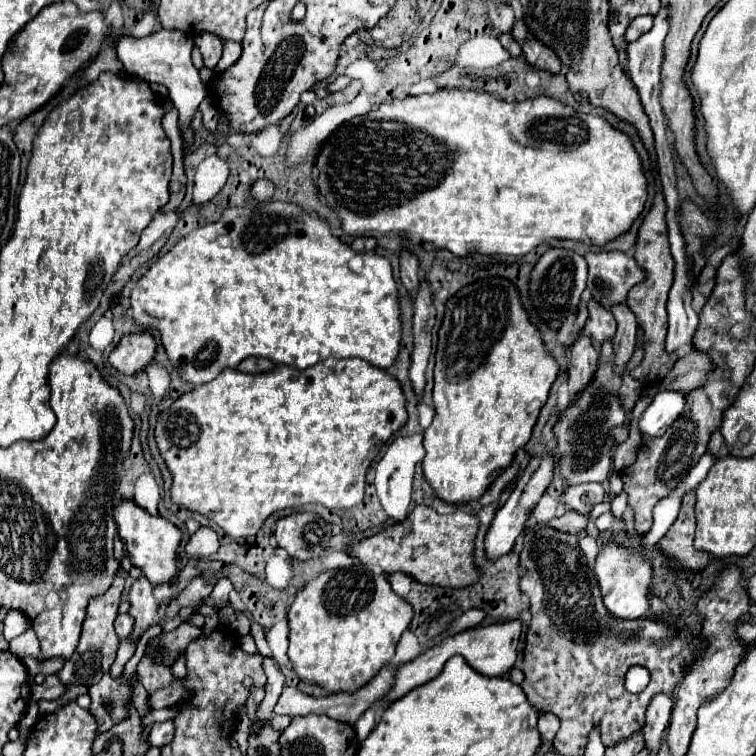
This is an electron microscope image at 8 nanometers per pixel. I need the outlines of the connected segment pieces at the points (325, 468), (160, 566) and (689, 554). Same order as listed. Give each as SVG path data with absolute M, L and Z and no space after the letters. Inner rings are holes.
M327 359L325 363L317 363L309 369L293 369L289 365L277 365L265 373L241 373L237 369L223 369L211 383L195 387L193 391L181 395L169 409L159 415L155 435L159 443L159 451L173 475L171 499L177 505L183 505L191 511L197 511L209 519L213 519L227 535L231 537L253 537L263 521L281 509L299 507L305 503L319 503L325 507L355 507L363 501L365 491L365 475L371 461L379 455L381 447L389 441L393 433L397 433L407 423L405 395L395 377L391 377L385 369L371 367L363 359Z
M121 501L119 507L115 507L115 521L119 527L119 537L125 545L125 553L129 557L129 561L139 567L143 571L143 575L153 583L153 585L163 585L163 583L171 583L177 573L177 547L183 539L183 533L169 523L163 517L153 517L151 513L147 513L145 509L141 509L139 505L135 505L133 501Z
M695 493L685 495L677 521L671 525L667 535L659 541L659 547L667 553L667 557L675 559L685 571L701 571L707 567L709 553L697 551L693 547L695 533Z

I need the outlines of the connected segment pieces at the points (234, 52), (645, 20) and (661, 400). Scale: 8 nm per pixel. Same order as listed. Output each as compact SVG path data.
M221 39L223 44L223 51L221 56L221 61L219 61L219 65L217 65L217 73L221 75L229 65L233 65L235 63L242 52L242 45L241 43L234 42L232 40L225 40Z
M651 15L637 17L637 19L629 25L629 29L625 31L625 41L627 41L627 43L631 43L631 41L639 39L643 33L647 33L647 31L651 29L651 25L653 25L653 17L651 17Z
M659 391L639 419L639 433L661 437L667 427L683 413L685 395L679 391Z

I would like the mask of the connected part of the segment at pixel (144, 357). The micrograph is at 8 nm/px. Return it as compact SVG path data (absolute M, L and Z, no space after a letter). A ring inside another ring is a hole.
M147 331L129 333L123 335L119 345L111 351L109 361L117 371L125 375L133 375L149 365L149 361L155 355L155 349L157 349L157 341L151 333Z

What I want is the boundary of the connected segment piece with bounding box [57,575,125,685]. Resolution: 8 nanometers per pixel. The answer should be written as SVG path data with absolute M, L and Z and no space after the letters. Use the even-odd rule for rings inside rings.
M117 575L113 579L113 585L101 597L93 597L93 601L89 601L87 619L83 623L79 645L77 645L73 657L69 661L65 661L63 669L57 673L63 683L93 685L93 681L99 681L109 671L109 667L113 665L117 645L119 645L119 637L115 633L115 629L113 629L113 621L117 617L117 607L119 607L119 597L121 597L123 585L125 585L125 579L121 575Z

